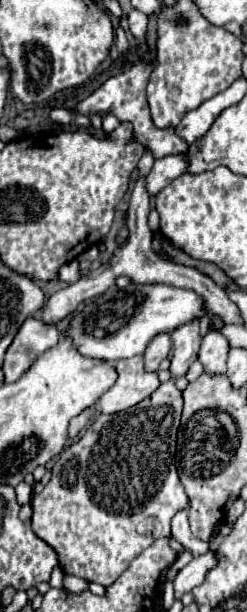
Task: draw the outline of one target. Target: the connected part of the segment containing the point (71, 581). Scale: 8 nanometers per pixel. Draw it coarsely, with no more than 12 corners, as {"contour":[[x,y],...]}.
{"contour":[[65,575],[63,587],[81,593],[87,581],[75,575]]}

